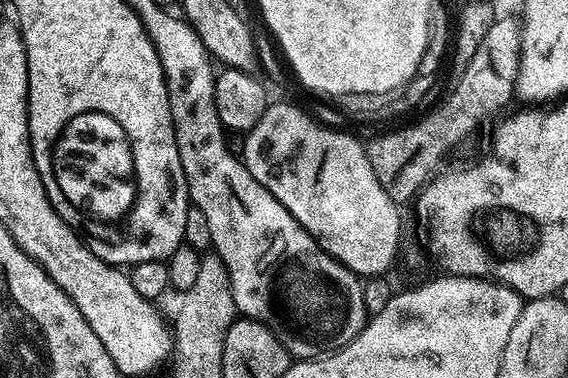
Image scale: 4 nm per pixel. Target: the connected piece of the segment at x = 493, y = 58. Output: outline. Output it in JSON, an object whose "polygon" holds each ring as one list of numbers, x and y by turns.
{"polygon":[[516,18,511,20,497,20,491,25,483,43,479,45,475,57,471,58,467,65,465,74,459,85,456,85,447,94,445,100,434,109,430,115,422,117,418,123,413,123,410,127,401,127,398,131,389,131,386,135,381,135,378,139,368,140,367,150,371,169,375,169,375,177,379,177,379,185,383,185,386,193,393,198,393,202,398,205,404,205,405,202,412,200,425,187,427,183,434,178,437,166,441,163,441,158,452,149,456,143,467,138,481,121,496,113,500,107,505,107,515,95,515,84,517,81,517,70,521,60,521,32]]}

